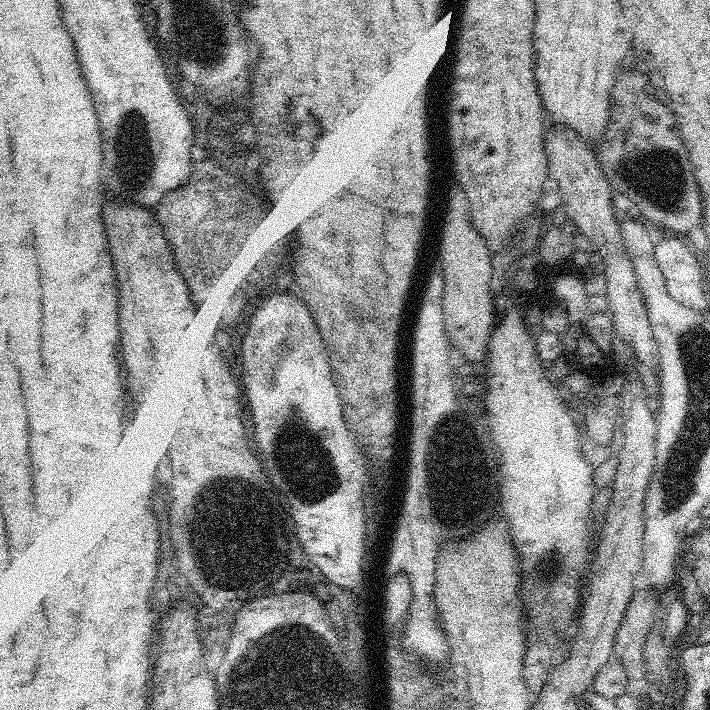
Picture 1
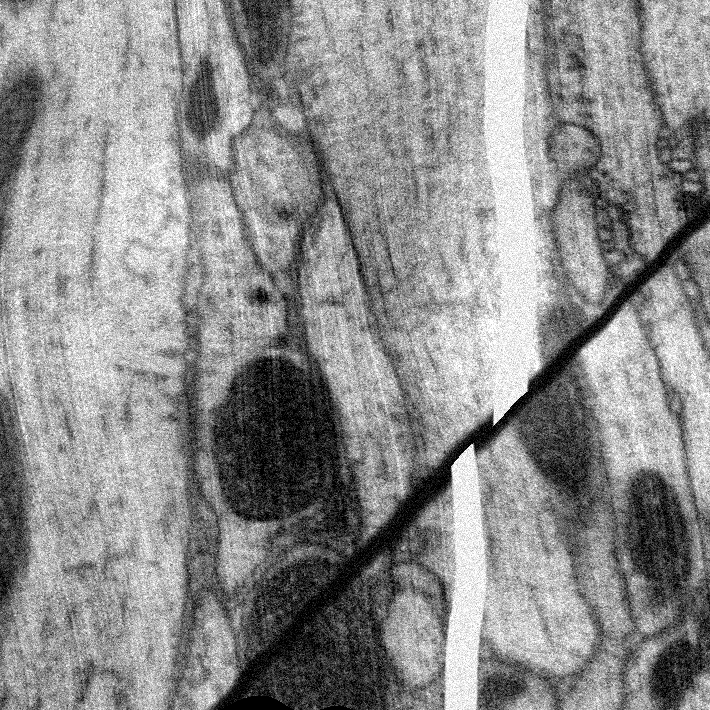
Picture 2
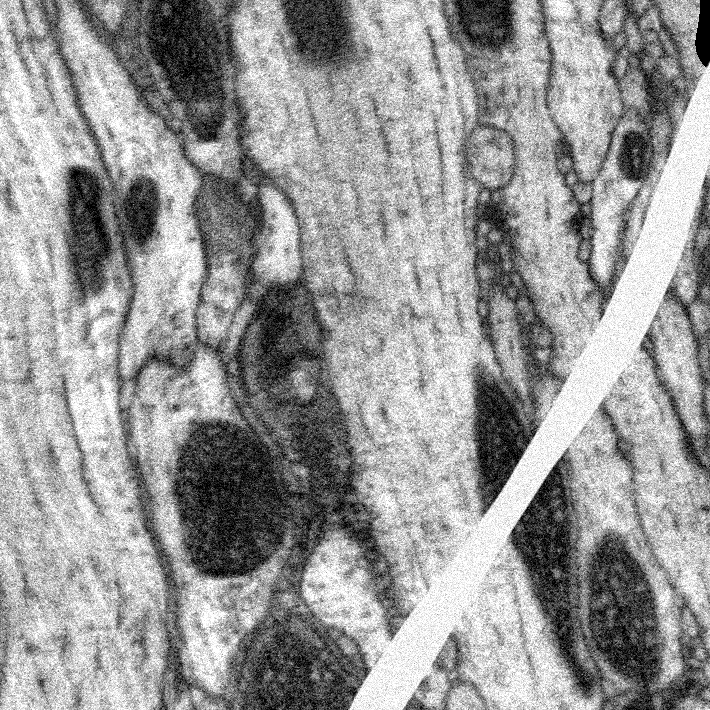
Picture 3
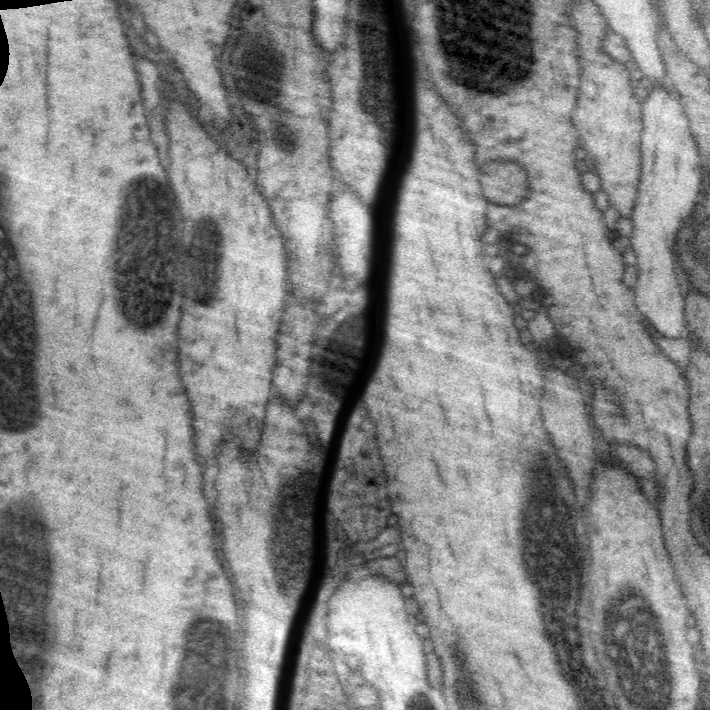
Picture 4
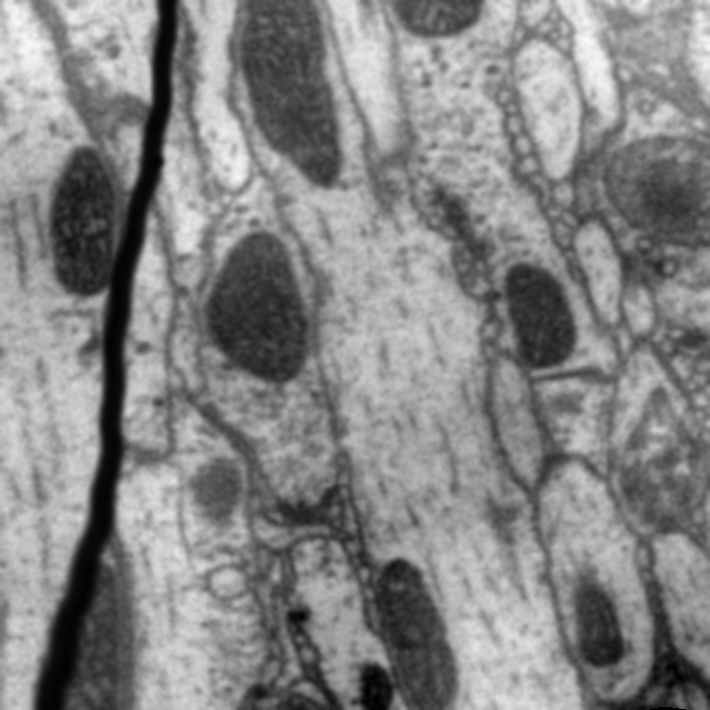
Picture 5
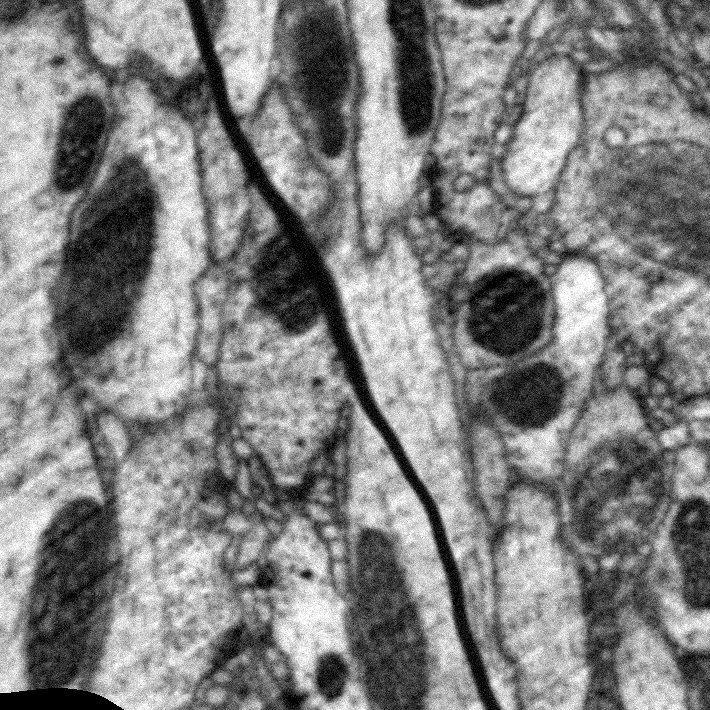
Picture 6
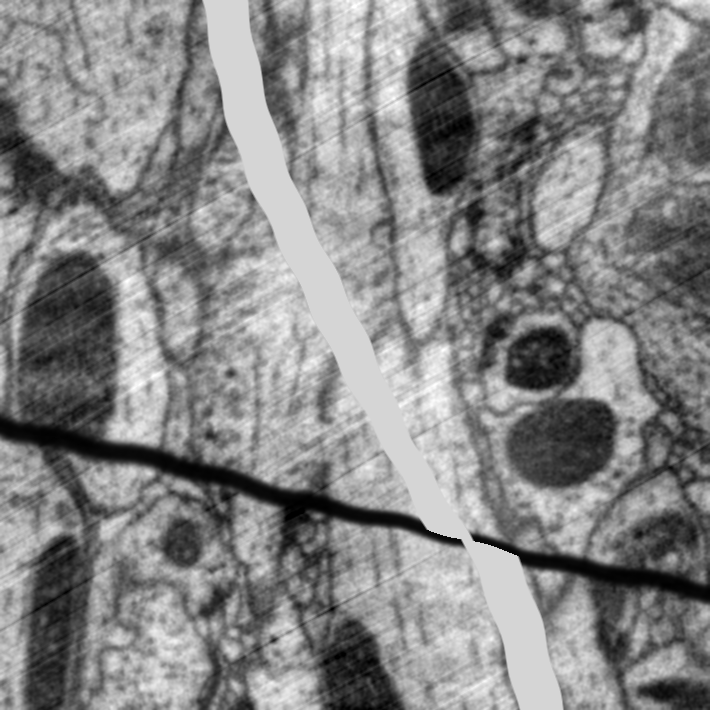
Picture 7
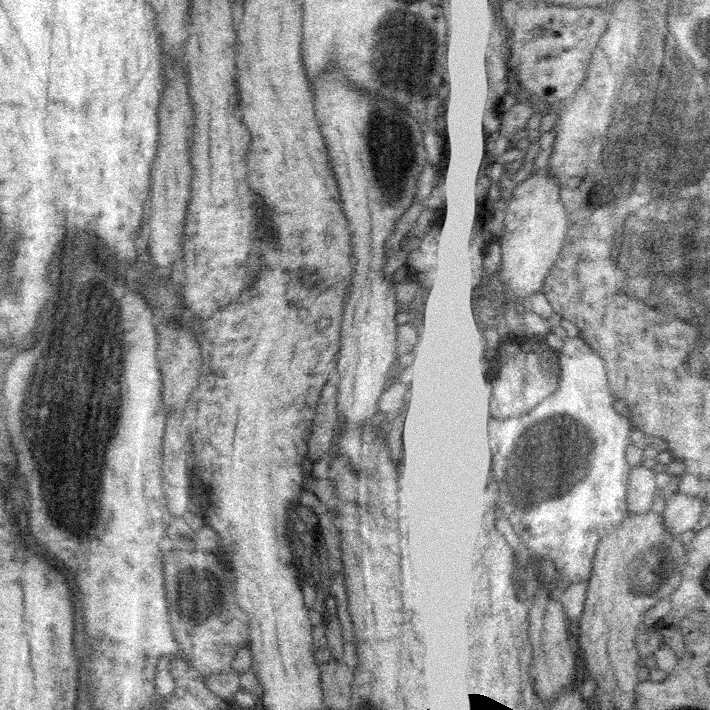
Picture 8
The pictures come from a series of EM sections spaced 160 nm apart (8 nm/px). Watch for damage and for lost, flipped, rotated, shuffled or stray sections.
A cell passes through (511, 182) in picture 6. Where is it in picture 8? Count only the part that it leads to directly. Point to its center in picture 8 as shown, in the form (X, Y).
(535, 228)

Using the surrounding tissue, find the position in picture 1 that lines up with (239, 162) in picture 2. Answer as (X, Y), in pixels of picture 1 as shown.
(175, 236)

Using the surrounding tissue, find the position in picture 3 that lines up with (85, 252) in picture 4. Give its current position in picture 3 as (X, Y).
(31, 252)

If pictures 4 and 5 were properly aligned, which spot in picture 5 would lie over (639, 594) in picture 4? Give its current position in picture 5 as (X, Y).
(585, 534)

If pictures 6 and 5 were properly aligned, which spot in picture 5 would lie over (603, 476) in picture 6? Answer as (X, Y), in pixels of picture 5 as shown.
(647, 472)

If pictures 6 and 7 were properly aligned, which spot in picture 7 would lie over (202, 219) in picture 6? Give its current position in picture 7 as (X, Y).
(156, 294)

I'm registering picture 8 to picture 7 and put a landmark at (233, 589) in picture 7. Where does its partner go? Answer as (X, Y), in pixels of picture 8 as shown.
(251, 636)

